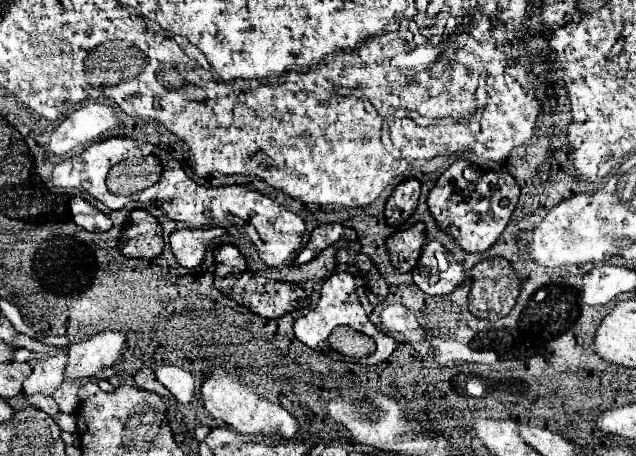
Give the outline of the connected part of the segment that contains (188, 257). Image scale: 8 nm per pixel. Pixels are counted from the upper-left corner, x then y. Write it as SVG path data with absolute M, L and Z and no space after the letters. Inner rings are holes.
M179 229L169 235L169 243L171 243L171 251L181 267L193 269L203 262L207 245L201 239L201 231Z

